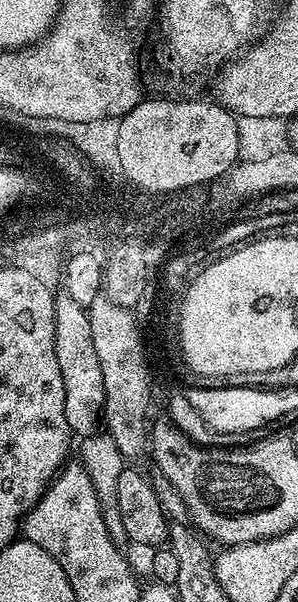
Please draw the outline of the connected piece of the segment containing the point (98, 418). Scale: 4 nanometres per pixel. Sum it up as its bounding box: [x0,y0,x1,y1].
[54,292,104,439]

